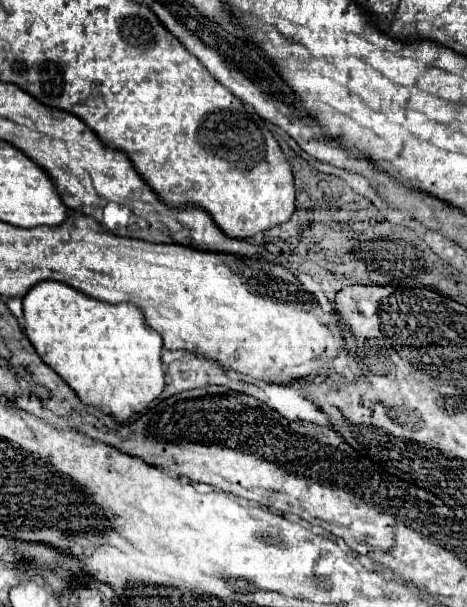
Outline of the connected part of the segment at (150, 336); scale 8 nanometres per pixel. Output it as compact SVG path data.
M43 281L37 283L23 299L25 311L25 335L33 343L37 355L51 365L51 369L61 375L67 385L79 395L85 405L93 405L105 409L115 421L127 421L135 413L141 413L145 405L157 399L165 385L167 373L161 361L163 339L155 329L151 329L143 313L129 303L103 303L83 295L81 291L59 283L59 281Z

